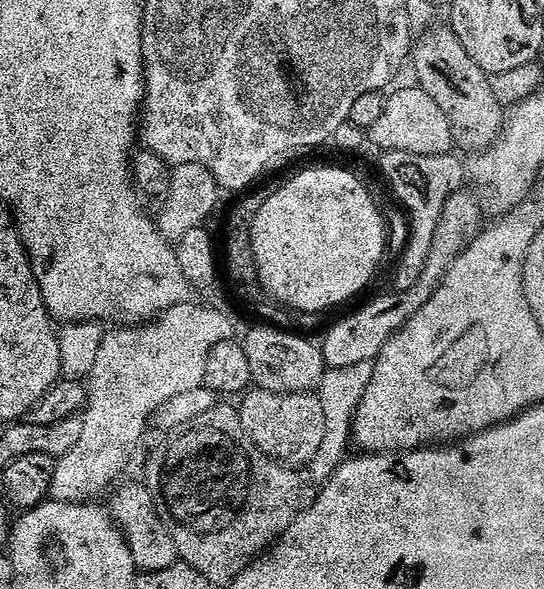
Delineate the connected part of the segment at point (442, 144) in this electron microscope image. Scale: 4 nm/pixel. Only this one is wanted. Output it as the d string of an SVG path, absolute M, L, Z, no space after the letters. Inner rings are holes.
M419 87L413 89L401 89L398 93L389 93L383 115L371 130L371 141L378 145L381 151L407 151L415 155L443 155L453 153L455 142L453 139L453 127L447 115L443 115L439 103L431 99Z

